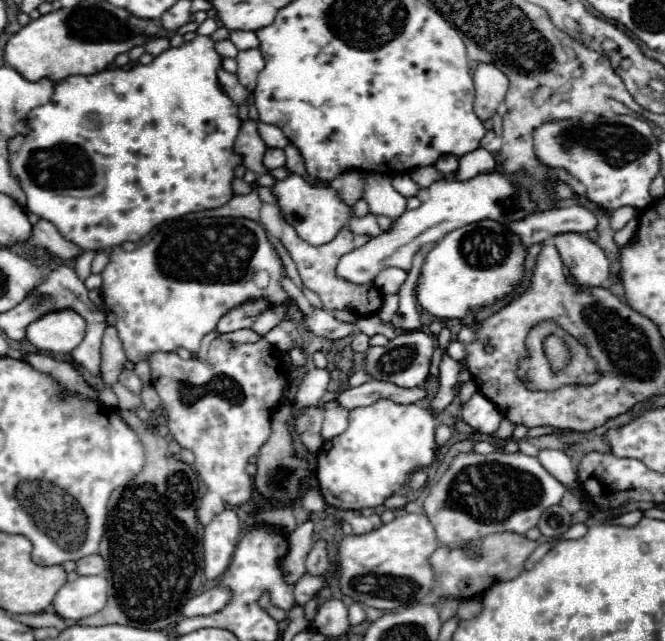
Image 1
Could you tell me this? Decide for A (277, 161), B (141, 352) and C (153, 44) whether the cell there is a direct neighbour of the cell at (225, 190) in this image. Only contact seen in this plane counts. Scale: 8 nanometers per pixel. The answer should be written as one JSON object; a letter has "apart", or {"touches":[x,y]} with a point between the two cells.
{"A":"apart","B":{"touches":[169,220]},"C":{"touches":[159,53]}}

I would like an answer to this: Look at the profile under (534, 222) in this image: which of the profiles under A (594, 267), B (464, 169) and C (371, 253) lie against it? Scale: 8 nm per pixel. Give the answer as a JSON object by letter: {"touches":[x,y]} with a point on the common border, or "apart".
{"A":{"touches":[566,233]},"B":"apart","C":{"touches":[522,219]}}

